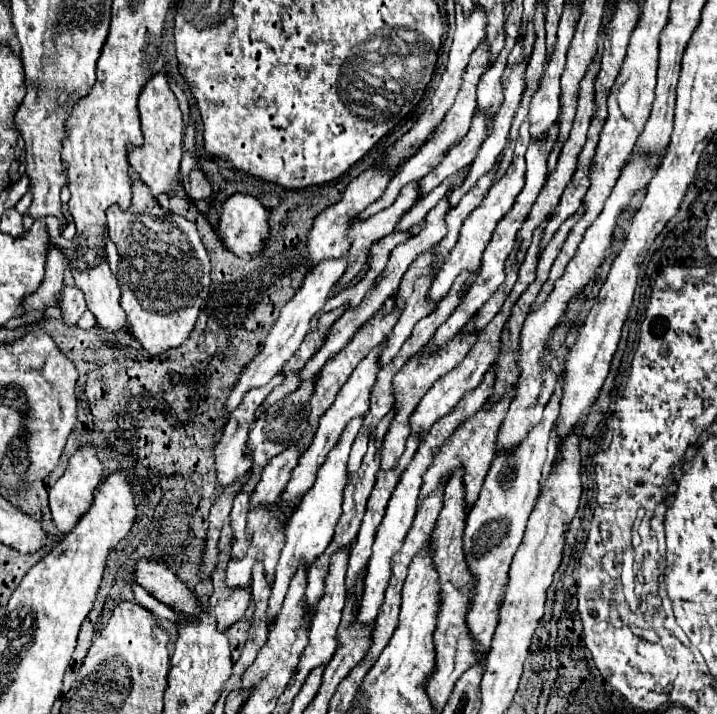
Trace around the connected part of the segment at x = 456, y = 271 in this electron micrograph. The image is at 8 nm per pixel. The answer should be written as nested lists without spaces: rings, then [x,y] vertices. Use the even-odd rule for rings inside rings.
[[[526,121],[526,123],[522,123],[522,127],[520,127],[520,135],[518,135],[518,139],[516,139],[514,161],[512,161],[512,165],[510,165],[510,167],[506,169],[506,173],[504,173],[504,175],[492,185],[492,189],[488,191],[488,195],[484,197],[482,205],[480,205],[478,209],[474,209],[472,215],[464,221],[464,225],[462,225],[462,229],[460,229],[460,239],[458,239],[458,243],[454,245],[450,259],[442,265],[442,269],[438,271],[438,275],[436,275],[436,279],[434,279],[432,287],[430,287],[430,299],[432,299],[432,301],[436,301],[436,303],[442,301],[444,295],[446,295],[446,293],[450,291],[450,287],[454,285],[456,277],[458,277],[464,269],[468,269],[468,271],[476,271],[478,265],[482,263],[482,253],[484,253],[486,245],[490,243],[492,233],[494,233],[498,221],[500,221],[500,219],[512,209],[512,205],[514,205],[518,193],[520,193],[522,187],[524,187],[524,173],[526,173],[526,161],[524,161],[524,155],[526,155],[528,143],[530,143],[530,133],[528,133],[528,121]]]

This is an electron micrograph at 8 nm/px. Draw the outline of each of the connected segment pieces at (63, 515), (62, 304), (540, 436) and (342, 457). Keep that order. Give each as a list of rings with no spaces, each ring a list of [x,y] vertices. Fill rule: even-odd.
[[[86,443],[86,445],[78,447],[78,451],[70,457],[70,465],[68,465],[66,473],[50,489],[50,511],[52,511],[52,519],[54,519],[56,527],[62,533],[70,533],[70,529],[78,523],[78,517],[82,513],[86,513],[86,509],[90,507],[90,497],[92,497],[94,489],[98,487],[98,483],[102,479],[104,479],[104,465],[98,459],[96,447],[92,443]]]
[[[64,285],[58,307],[62,311],[64,325],[74,327],[78,323],[78,319],[82,317],[82,313],[86,311],[86,301],[82,297],[82,291],[76,289],[76,285]]]
[[[556,389],[548,405],[544,407],[544,419],[530,429],[526,439],[522,439],[516,447],[504,449],[496,455],[486,475],[480,497],[474,503],[468,515],[468,521],[466,521],[464,551],[468,555],[470,571],[474,573],[474,577],[478,577],[476,593],[474,597],[470,597],[472,607],[468,613],[468,625],[470,625],[470,633],[474,635],[474,639],[486,647],[490,647],[494,629],[498,625],[500,605],[504,601],[502,593],[506,593],[508,569],[510,569],[512,557],[522,543],[530,511],[540,493],[540,477],[542,477],[542,467],[546,461],[546,443],[560,415],[560,399],[562,399],[562,391]]]
[[[356,417],[354,421],[350,421],[346,425],[342,437],[338,439],[338,445],[328,453],[322,469],[318,469],[316,483],[302,497],[300,505],[296,507],[296,511],[292,513],[292,517],[288,521],[288,527],[286,527],[286,545],[284,545],[280,561],[276,565],[276,579],[272,583],[272,595],[270,595],[270,607],[268,607],[268,615],[270,617],[276,617],[278,609],[282,609],[282,603],[284,603],[290,579],[296,573],[298,563],[304,561],[306,565],[310,565],[320,553],[324,553],[324,549],[332,541],[334,529],[336,529],[338,519],[342,515],[342,495],[344,495],[344,489],[348,485],[348,471],[346,471],[348,455],[350,455],[350,449],[352,449],[352,443],[354,443],[356,435],[362,429],[362,421],[364,421],[364,417]]]

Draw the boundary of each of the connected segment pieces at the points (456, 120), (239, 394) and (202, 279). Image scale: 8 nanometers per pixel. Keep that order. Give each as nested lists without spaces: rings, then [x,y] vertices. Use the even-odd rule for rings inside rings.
[[[482,41],[482,43],[478,45],[478,49],[476,49],[476,51],[472,53],[472,57],[470,57],[470,65],[468,65],[468,69],[466,69],[466,77],[464,77],[462,89],[458,91],[456,103],[450,107],[450,111],[446,113],[446,117],[436,125],[436,131],[434,131],[434,133],[428,137],[428,141],[418,149],[418,153],[416,153],[414,157],[410,157],[410,159],[402,165],[402,169],[398,171],[398,175],[396,175],[396,177],[390,181],[390,185],[386,187],[384,195],[382,195],[374,205],[370,205],[366,211],[362,211],[356,221],[364,221],[364,219],[372,217],[374,213],[378,213],[378,211],[386,209],[388,205],[392,205],[394,199],[398,197],[402,185],[406,185],[406,183],[410,183],[410,181],[414,181],[414,179],[426,177],[426,173],[430,173],[430,171],[442,161],[442,157],[444,157],[454,145],[458,145],[458,143],[462,141],[462,137],[468,133],[470,123],[472,123],[472,117],[474,117],[474,113],[476,113],[476,87],[478,87],[478,83],[480,83],[480,77],[482,77],[484,71],[488,69],[488,65],[490,65],[490,45],[488,45],[486,41]]]
[[[342,255],[342,257],[338,257],[338,259],[320,261],[320,263],[308,273],[308,277],[304,279],[302,289],[294,295],[292,301],[288,301],[288,303],[282,307],[280,317],[278,317],[278,321],[274,323],[274,329],[272,329],[272,331],[268,333],[268,337],[266,337],[264,351],[246,367],[246,371],[244,371],[242,377],[240,377],[240,381],[238,381],[236,387],[232,389],[232,393],[230,393],[228,401],[226,401],[226,409],[224,409],[226,415],[232,413],[232,409],[242,401],[242,397],[244,397],[252,387],[262,387],[262,385],[266,385],[274,375],[282,373],[284,363],[286,363],[286,361],[296,353],[296,349],[300,347],[302,339],[304,339],[306,333],[310,331],[310,321],[312,321],[312,317],[324,307],[324,303],[326,303],[326,299],[328,299],[328,293],[330,293],[332,287],[340,281],[340,277],[342,277],[342,273],[346,271],[346,267],[348,267],[348,265],[346,265],[346,255]]]
[[[142,181],[132,183],[134,199],[130,209],[128,213],[108,209],[108,231],[120,253],[116,277],[122,291],[120,305],[128,313],[130,331],[152,357],[160,357],[190,337],[208,293],[210,259],[194,223],[164,211]]]

